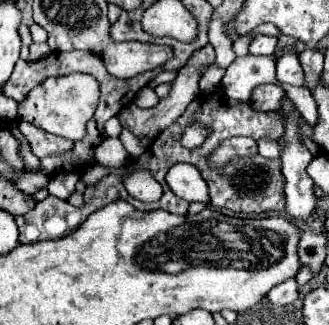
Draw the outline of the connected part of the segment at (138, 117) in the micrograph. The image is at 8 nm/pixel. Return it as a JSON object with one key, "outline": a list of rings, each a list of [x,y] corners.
{"outline":[[[208,43],[206,47],[200,47],[198,51],[194,51],[194,53],[190,55],[190,59],[186,61],[186,65],[178,71],[176,79],[172,81],[168,95],[166,95],[164,99],[160,99],[160,103],[158,103],[156,107],[140,109],[138,105],[132,103],[132,105],[128,105],[124,111],[120,111],[120,115],[118,115],[120,123],[122,123],[126,129],[130,129],[134,135],[150,135],[150,137],[156,137],[160,131],[164,131],[164,127],[172,125],[172,123],[186,111],[188,103],[190,103],[194,97],[200,95],[200,91],[198,91],[200,77],[202,77],[204,69],[206,69],[212,61],[214,61],[214,47]]]}

